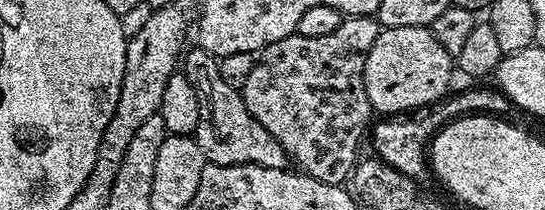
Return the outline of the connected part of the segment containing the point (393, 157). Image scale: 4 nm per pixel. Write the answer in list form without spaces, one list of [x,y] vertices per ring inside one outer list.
[[[468,89],[457,97],[445,96],[439,101],[377,120],[370,129],[372,149],[379,160],[385,161],[394,171],[402,171],[410,180],[419,182],[420,177],[430,173],[430,146],[432,138],[450,121],[465,115],[504,115],[510,109],[510,102],[503,93],[492,89]]]

